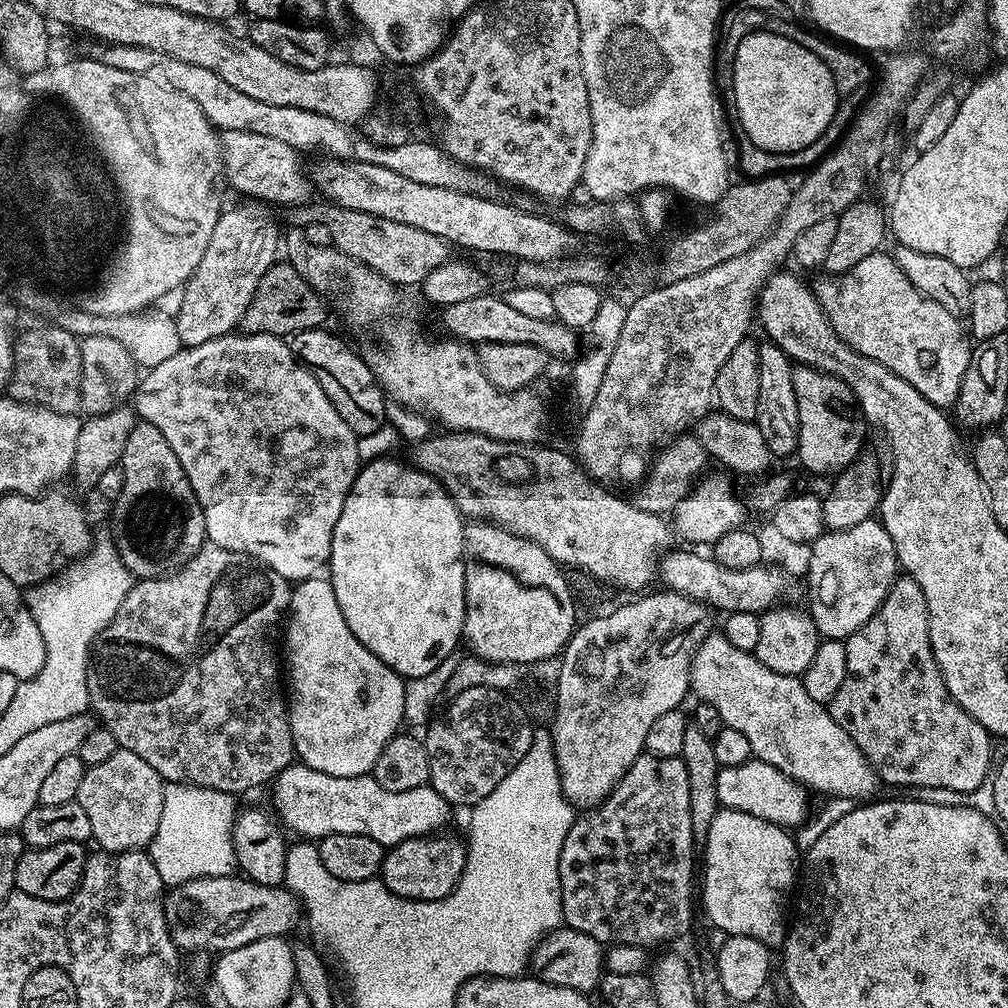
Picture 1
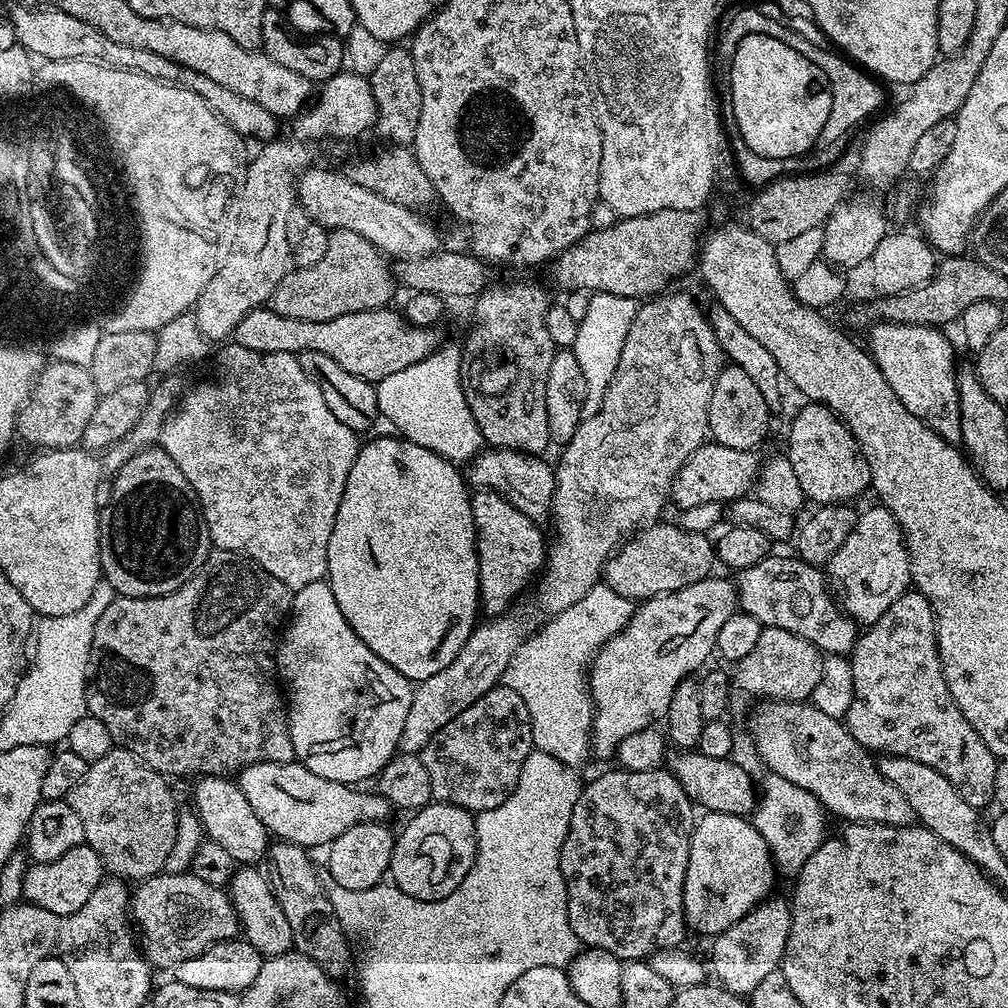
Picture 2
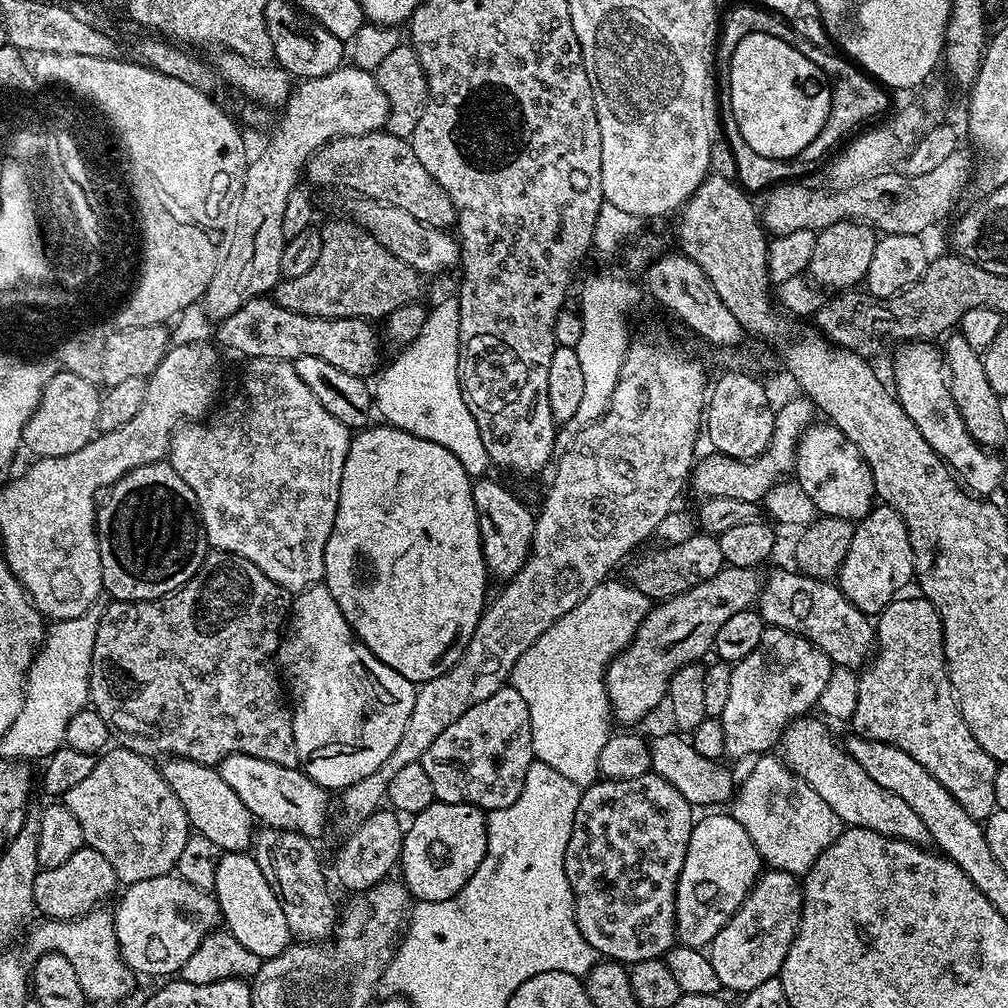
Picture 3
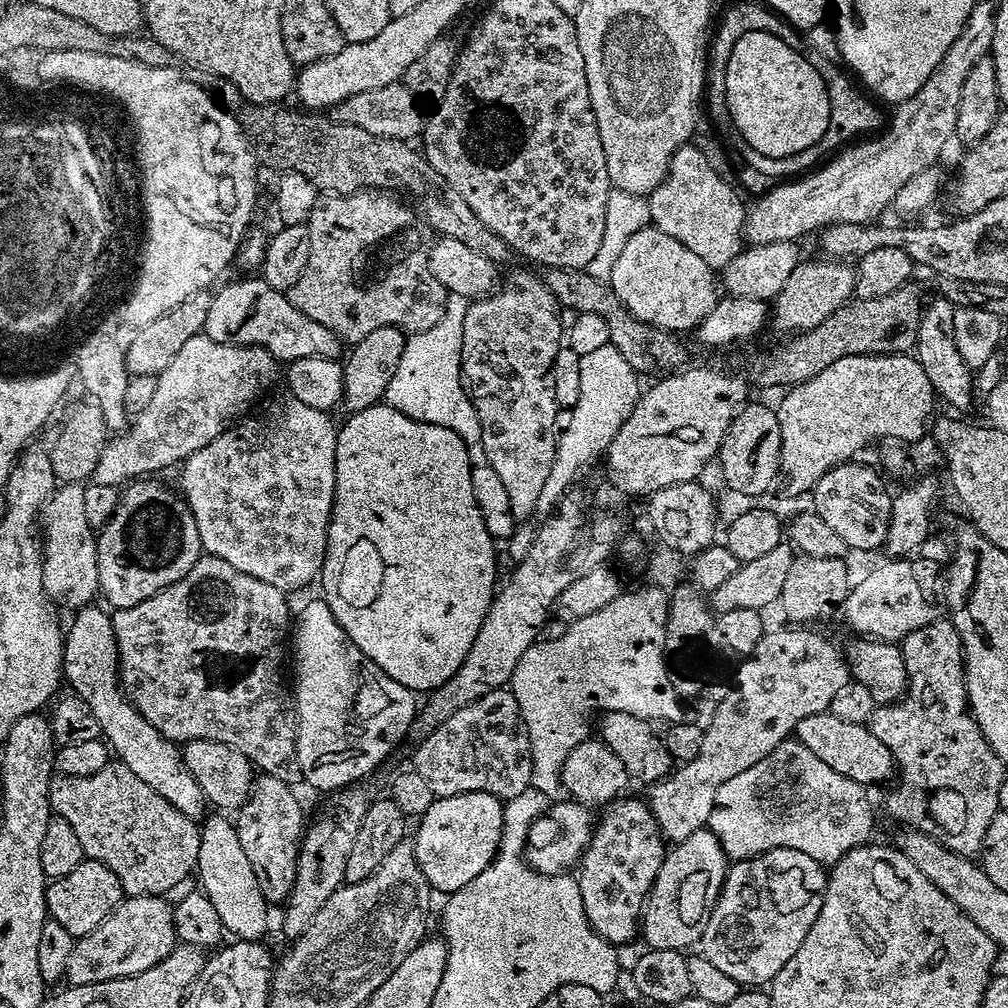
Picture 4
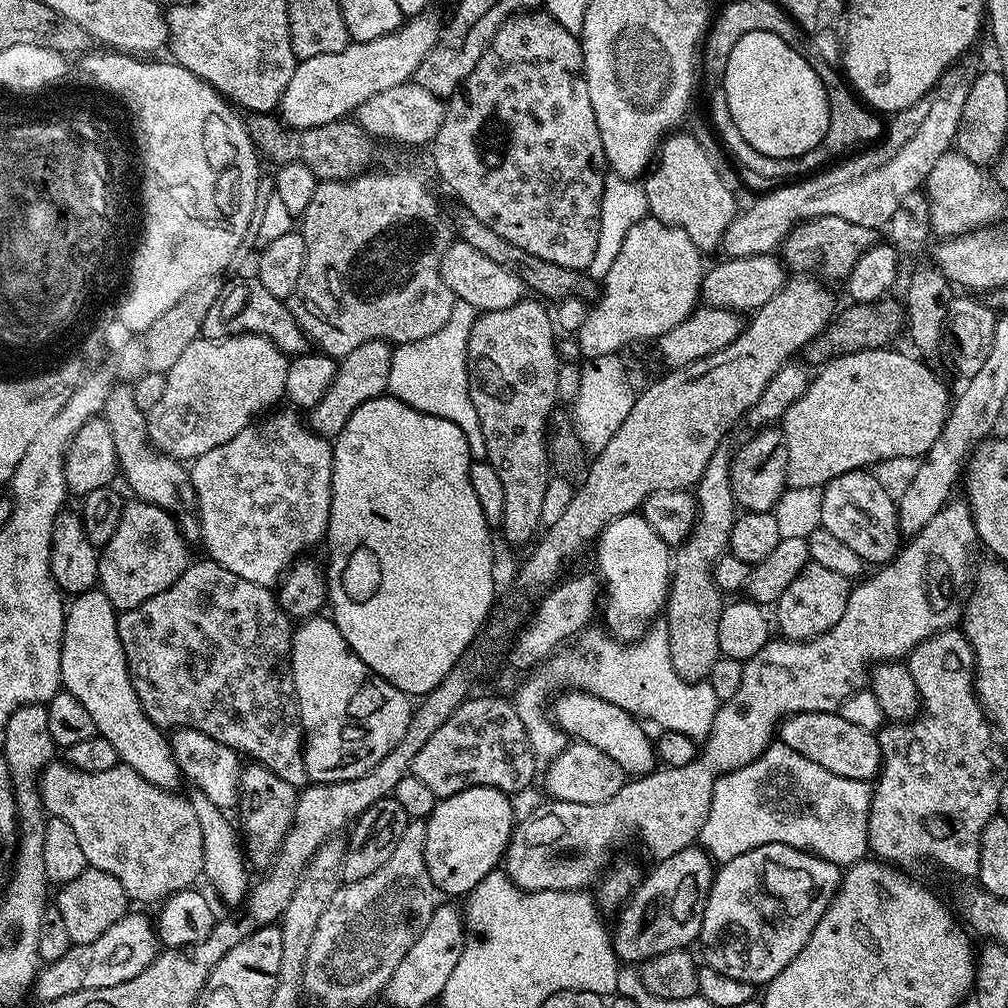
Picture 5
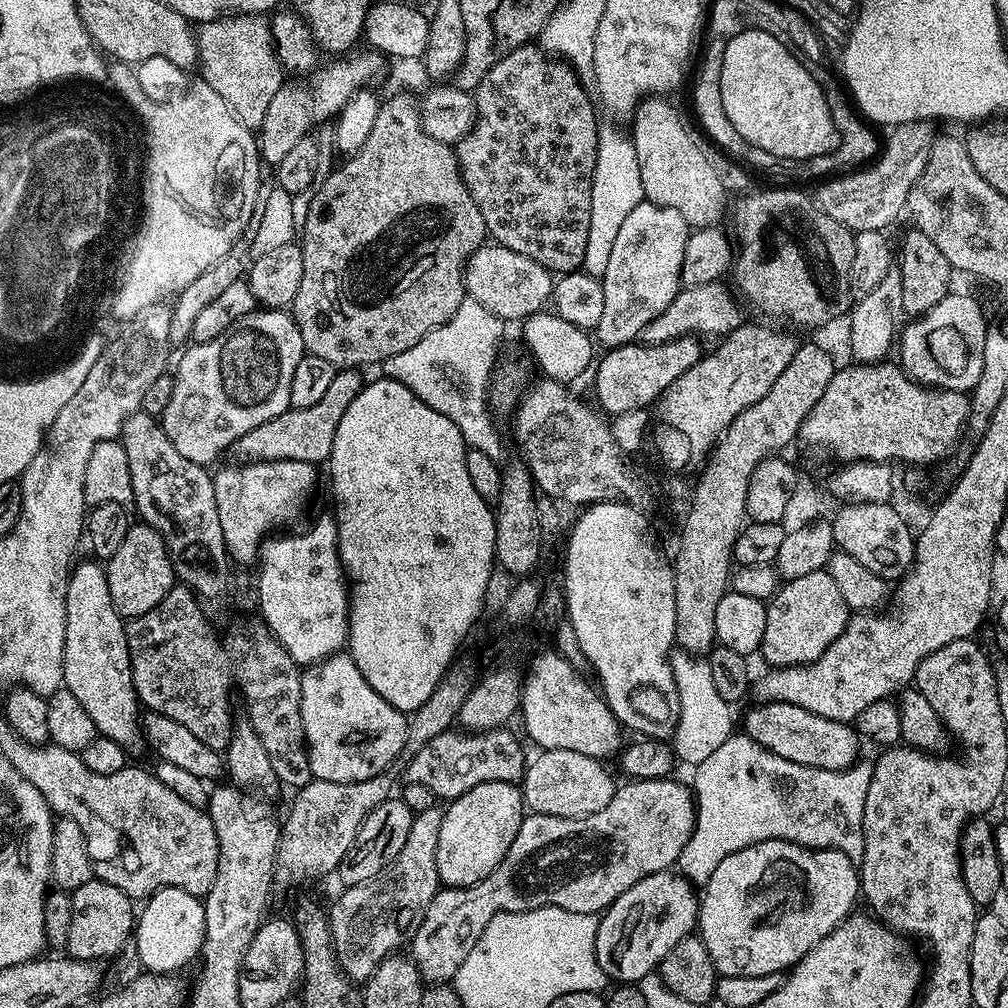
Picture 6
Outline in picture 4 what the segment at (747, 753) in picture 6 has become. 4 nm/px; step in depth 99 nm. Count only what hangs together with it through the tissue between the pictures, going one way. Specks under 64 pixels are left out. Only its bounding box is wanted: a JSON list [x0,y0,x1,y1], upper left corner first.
[707,738,848,866]

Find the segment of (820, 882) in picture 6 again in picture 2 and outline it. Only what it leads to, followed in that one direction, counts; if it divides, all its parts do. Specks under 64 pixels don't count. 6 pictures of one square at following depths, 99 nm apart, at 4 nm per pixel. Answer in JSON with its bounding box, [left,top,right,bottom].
[712,900,792,997]

